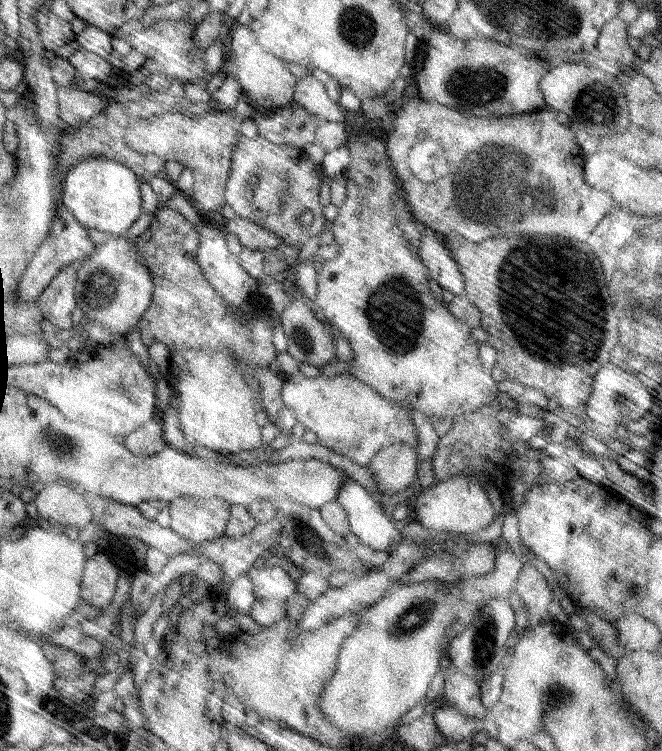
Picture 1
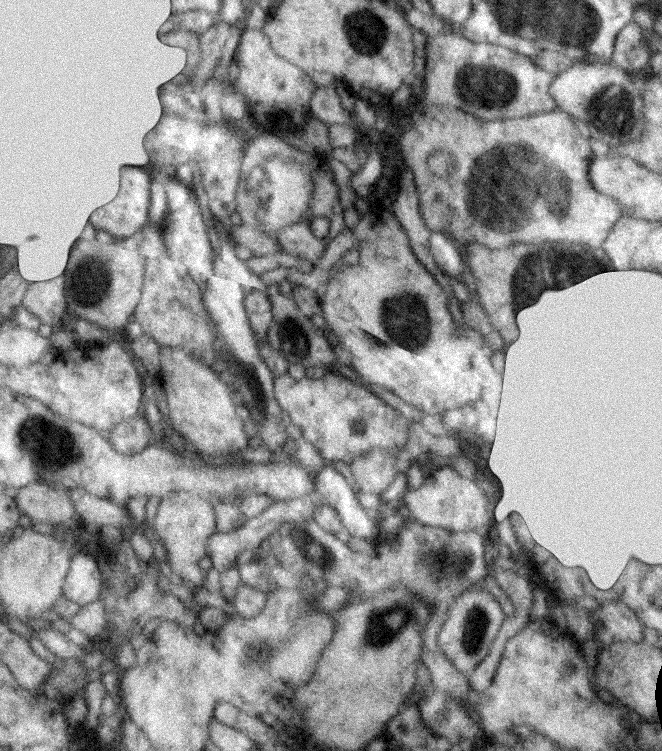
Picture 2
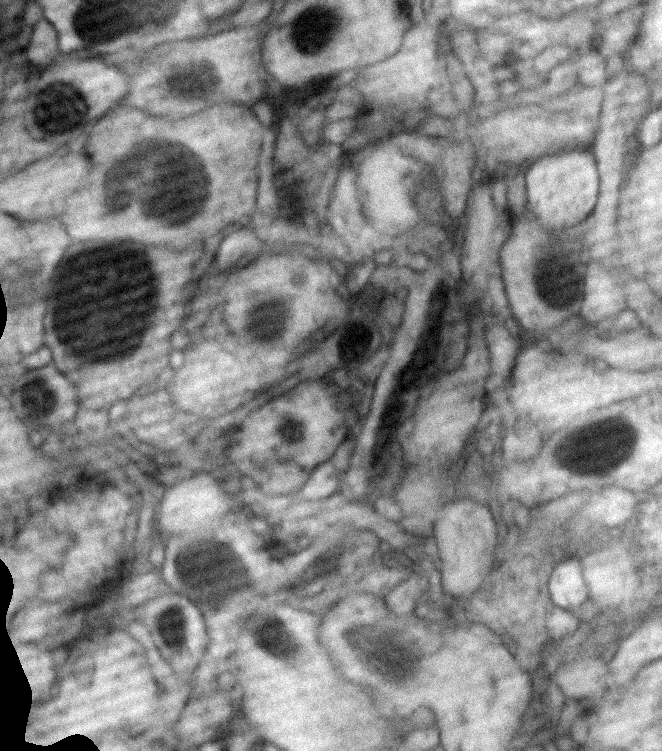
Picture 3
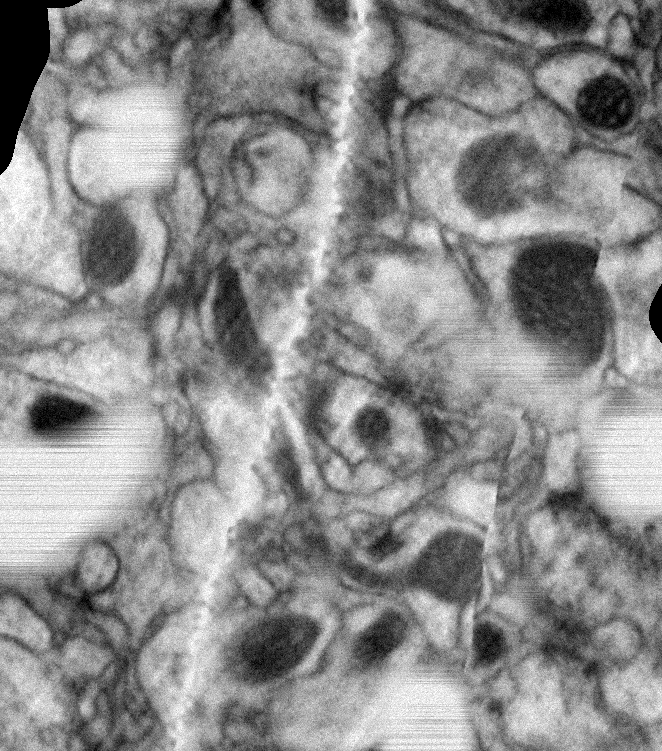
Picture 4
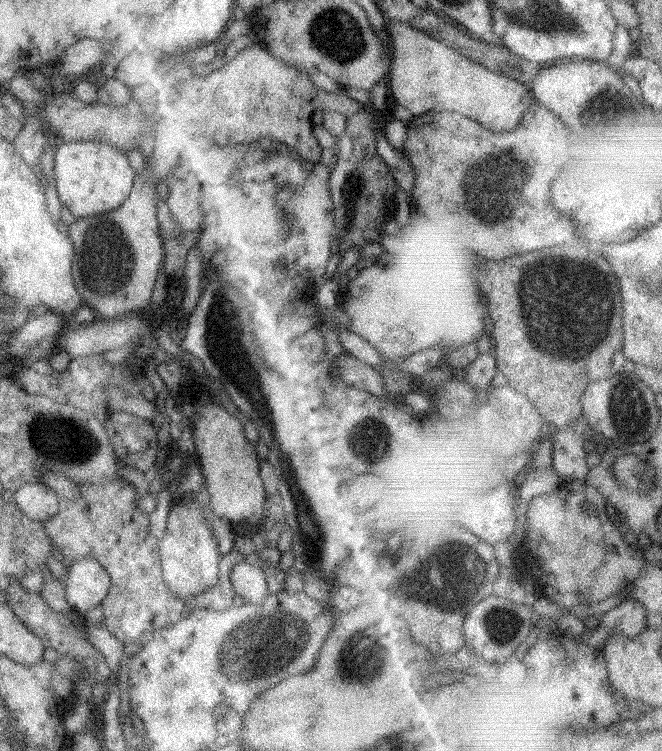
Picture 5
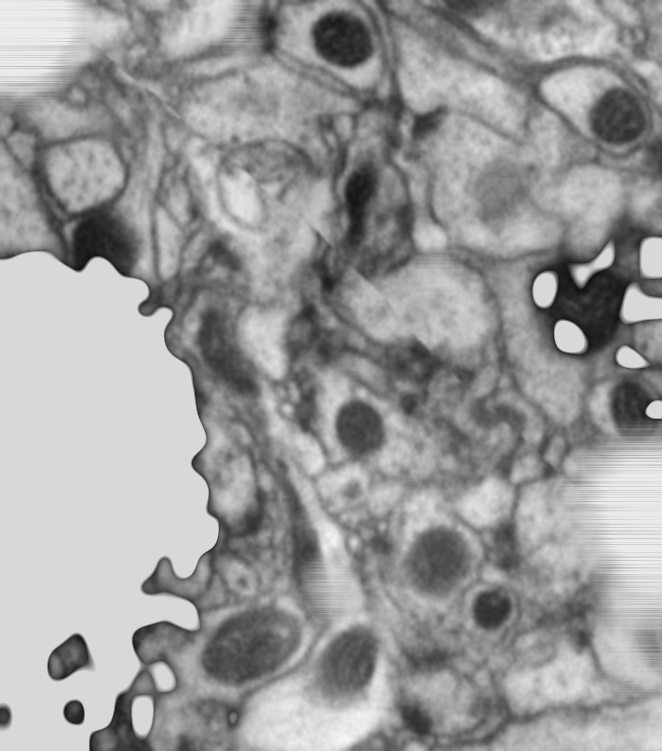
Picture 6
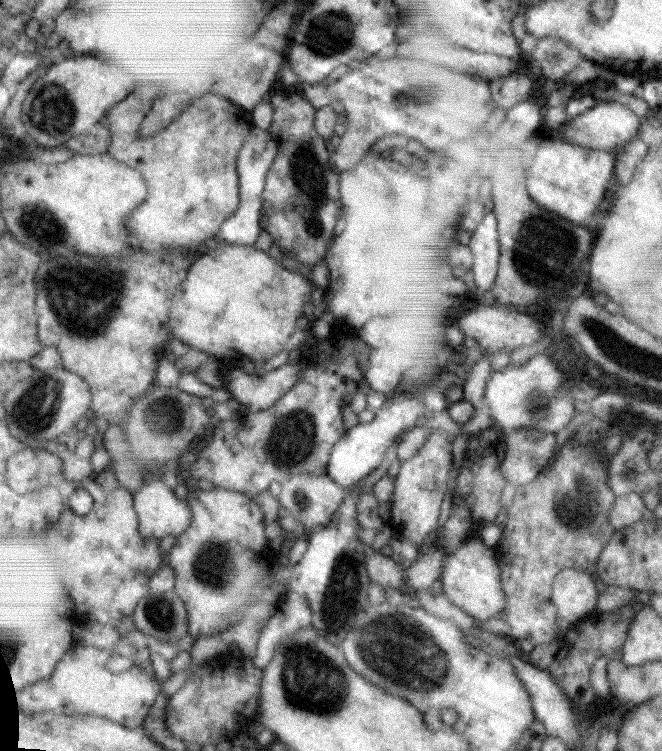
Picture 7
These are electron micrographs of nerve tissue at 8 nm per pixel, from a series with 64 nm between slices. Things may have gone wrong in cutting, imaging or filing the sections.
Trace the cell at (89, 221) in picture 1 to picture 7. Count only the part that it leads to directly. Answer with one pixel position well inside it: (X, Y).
(565, 178)

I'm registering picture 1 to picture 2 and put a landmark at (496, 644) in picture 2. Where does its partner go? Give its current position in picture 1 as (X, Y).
(509, 648)

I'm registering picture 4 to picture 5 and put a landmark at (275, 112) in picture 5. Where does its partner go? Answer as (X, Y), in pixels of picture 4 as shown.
(277, 85)

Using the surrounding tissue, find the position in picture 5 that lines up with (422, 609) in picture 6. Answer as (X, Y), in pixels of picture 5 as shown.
(433, 623)

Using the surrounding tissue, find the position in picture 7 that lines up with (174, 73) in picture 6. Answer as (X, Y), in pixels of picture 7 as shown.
(496, 65)

